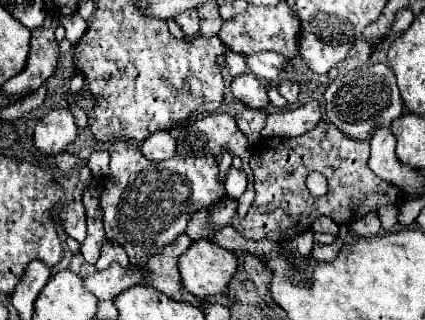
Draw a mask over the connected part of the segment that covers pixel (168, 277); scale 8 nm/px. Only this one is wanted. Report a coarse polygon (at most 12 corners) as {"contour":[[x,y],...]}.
{"contour":[[180,234],[154,254],[144,270],[152,288],[180,300],[178,258],[192,240]]}

